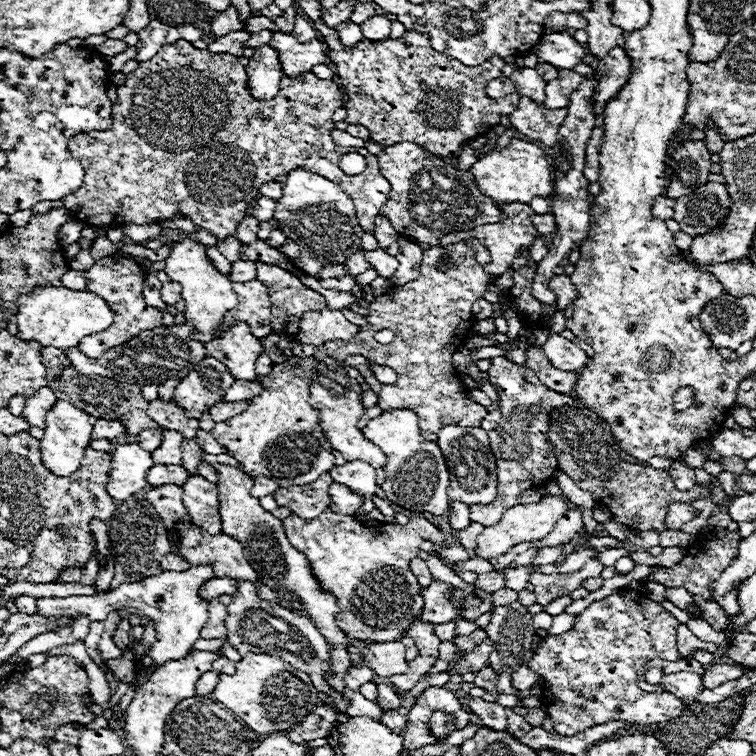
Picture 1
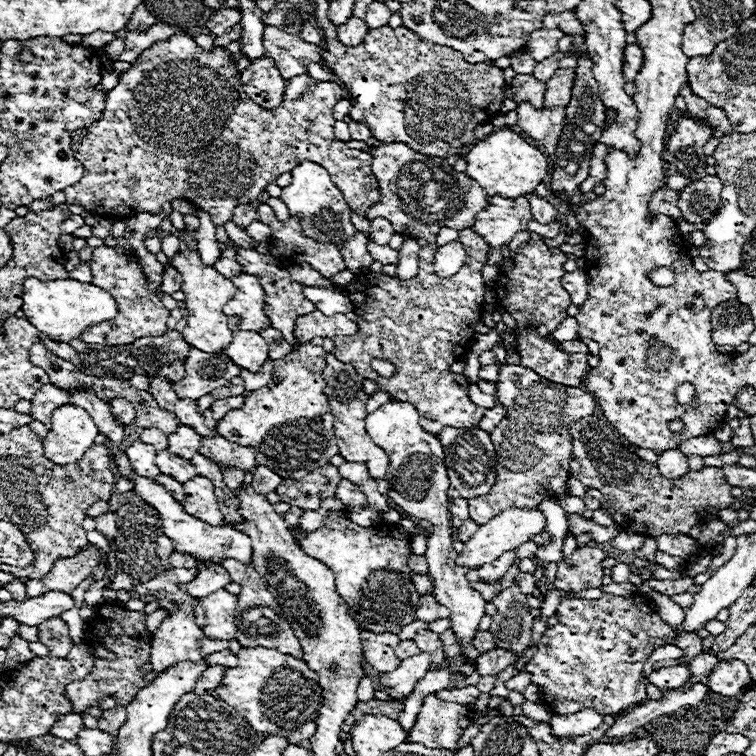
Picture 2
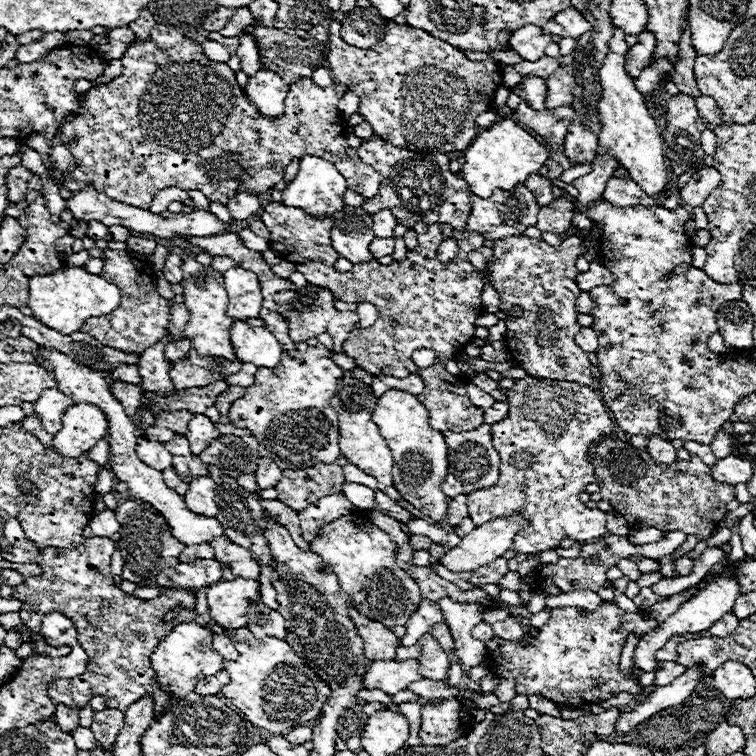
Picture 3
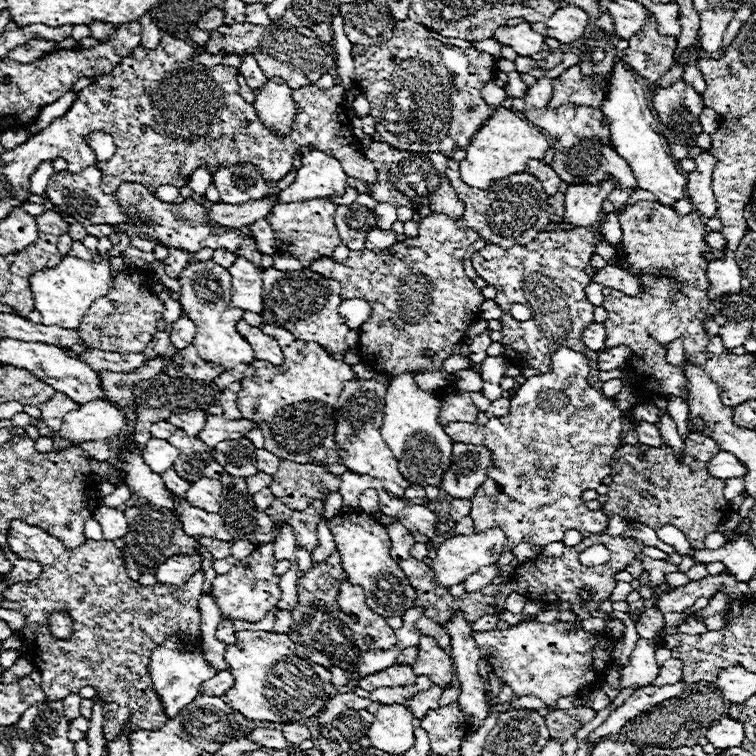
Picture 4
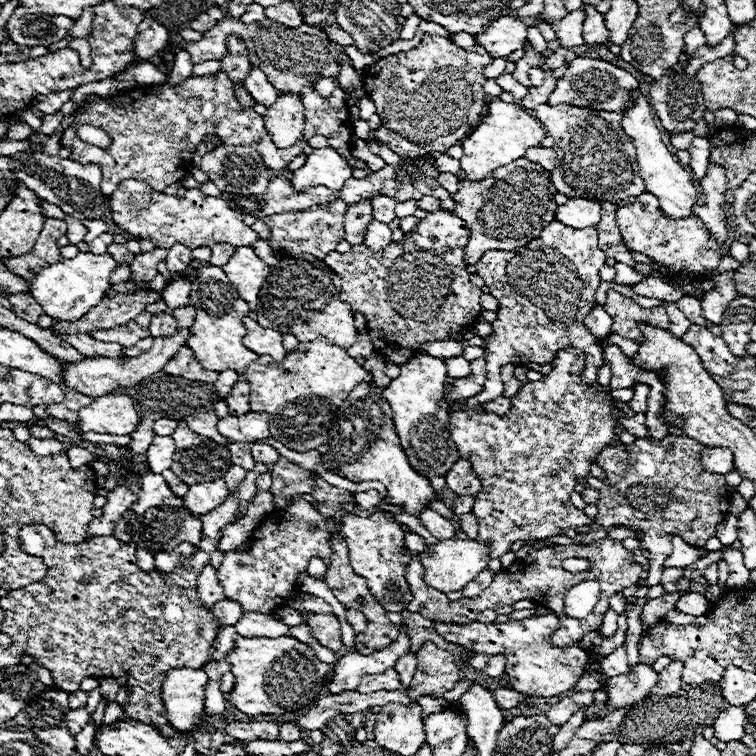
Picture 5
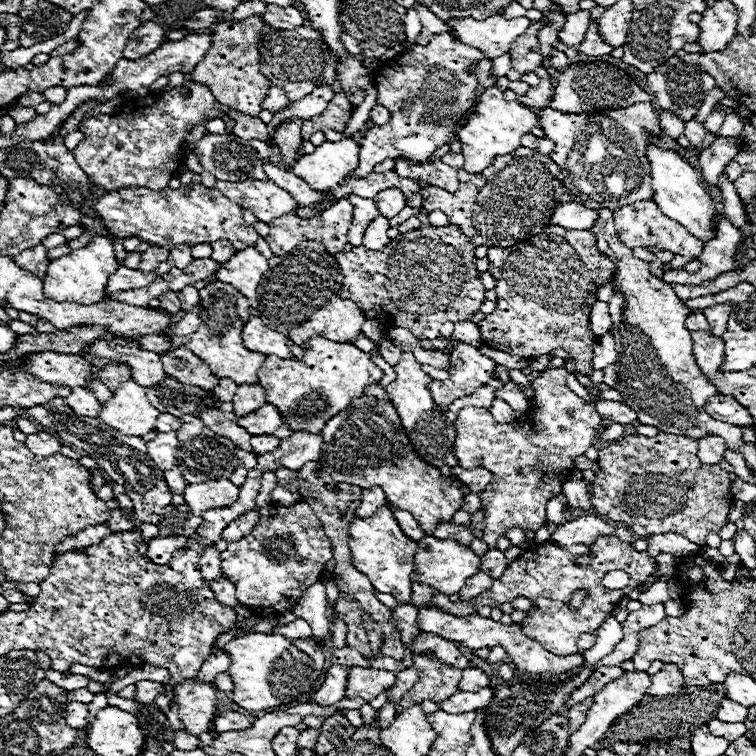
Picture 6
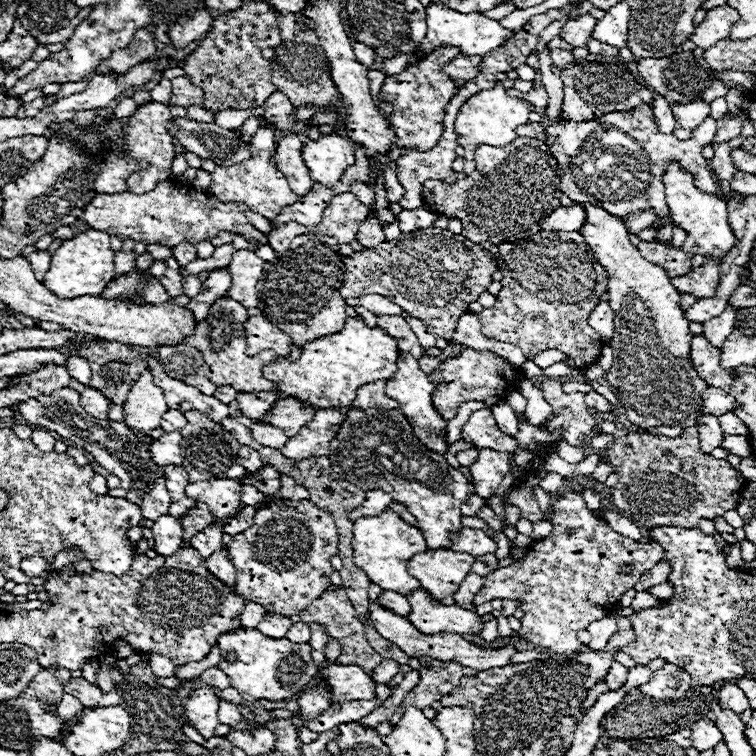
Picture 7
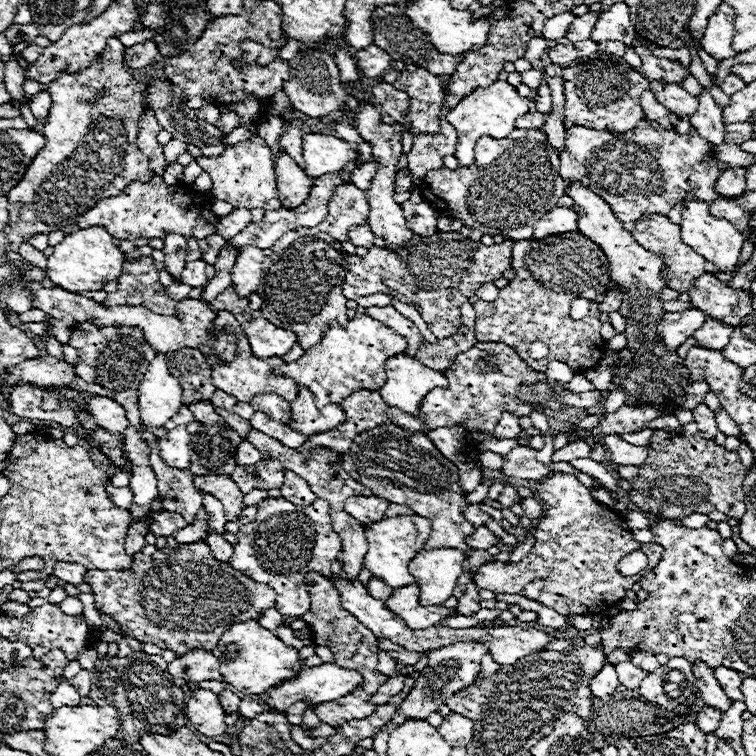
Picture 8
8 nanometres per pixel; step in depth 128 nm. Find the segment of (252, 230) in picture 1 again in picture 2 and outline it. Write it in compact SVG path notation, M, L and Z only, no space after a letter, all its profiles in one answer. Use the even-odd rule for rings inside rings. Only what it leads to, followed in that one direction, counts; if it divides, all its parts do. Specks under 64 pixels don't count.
M238 204L238 206L234 208L232 220L234 220L240 228L246 228L246 226L248 226L248 224L252 224L254 220L258 220L256 208L254 208L252 204Z

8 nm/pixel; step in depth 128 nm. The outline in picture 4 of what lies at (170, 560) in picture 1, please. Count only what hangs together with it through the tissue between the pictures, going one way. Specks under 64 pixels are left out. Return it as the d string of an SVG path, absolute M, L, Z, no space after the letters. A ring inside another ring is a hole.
M202 538L200 544L206 546L208 552L210 552L216 560L228 558L228 556L230 556L230 550L232 550L232 544L230 544L230 542L224 542L224 540L218 540L218 538Z

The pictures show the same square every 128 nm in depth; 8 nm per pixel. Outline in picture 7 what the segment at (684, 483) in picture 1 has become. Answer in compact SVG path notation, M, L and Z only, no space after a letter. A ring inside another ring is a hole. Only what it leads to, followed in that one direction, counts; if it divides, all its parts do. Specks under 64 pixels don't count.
M596 390L588 392L586 398L584 398L584 402L588 404L588 408L596 408L598 412L610 412L612 410L612 404L602 394L598 394Z

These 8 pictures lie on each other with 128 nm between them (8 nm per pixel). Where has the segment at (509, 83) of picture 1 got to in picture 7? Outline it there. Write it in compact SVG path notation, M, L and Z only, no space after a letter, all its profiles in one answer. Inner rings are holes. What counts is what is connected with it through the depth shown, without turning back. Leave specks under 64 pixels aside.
M540 80L534 82L534 88L532 88L530 92L526 92L524 98L526 98L534 108L540 108L540 110L546 108L546 104L548 104L548 94L546 94L546 90L544 90L544 86L542 86Z

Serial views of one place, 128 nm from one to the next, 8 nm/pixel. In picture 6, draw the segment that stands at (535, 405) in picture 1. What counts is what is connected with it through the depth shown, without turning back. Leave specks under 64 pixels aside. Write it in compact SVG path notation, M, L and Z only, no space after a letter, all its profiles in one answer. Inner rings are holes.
M564 368L542 372L542 376L532 380L532 386L536 390L536 400L520 428L514 424L498 424L486 408L476 406L460 410L458 422L454 424L454 448L460 466L486 466L496 476L480 494L480 510L486 514L482 540L488 548L496 548L498 538L512 526L538 530L546 522L548 500L570 480L574 458L594 444L598 428L602 426L602 416L594 410L594 404L584 404L584 400L566 386Z

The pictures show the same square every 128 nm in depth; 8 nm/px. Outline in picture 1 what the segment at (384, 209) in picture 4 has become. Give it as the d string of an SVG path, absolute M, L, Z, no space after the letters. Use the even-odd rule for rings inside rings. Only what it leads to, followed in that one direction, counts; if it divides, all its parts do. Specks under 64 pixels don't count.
M376 216L374 236L376 236L380 248L388 248L388 246L392 246L398 240L398 232L392 228L392 224L384 216Z

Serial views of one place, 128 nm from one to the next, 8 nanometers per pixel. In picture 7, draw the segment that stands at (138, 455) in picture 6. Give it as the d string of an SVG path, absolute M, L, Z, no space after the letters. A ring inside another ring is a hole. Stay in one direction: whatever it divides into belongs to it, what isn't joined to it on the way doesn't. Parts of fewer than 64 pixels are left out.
M58 388L52 394L44 394L42 398L32 398L24 400L18 404L20 414L34 426L42 426L46 430L56 430L64 440L70 440L78 448L86 448L102 468L110 470L114 476L122 480L122 488L128 492L128 500L140 506L142 520L158 520L160 516L168 514L170 508L170 496L164 486L164 474L160 472L160 466L152 460L152 454L148 452L146 444L142 444L128 426L114 422L114 420L96 420L92 418L80 404L80 394L74 388Z

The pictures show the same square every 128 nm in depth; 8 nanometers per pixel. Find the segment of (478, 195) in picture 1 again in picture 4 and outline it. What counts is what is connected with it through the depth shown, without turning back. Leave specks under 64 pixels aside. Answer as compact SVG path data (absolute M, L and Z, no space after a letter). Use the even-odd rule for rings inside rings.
M372 142L370 150L364 150L364 154L372 160L376 166L376 182L368 184L368 190L376 202L388 200L390 204L408 206L412 210L418 210L420 204L430 204L434 212L444 212L452 220L460 220L464 212L464 202L458 198L456 190L446 178L446 156L444 154L418 154L418 152L400 152L384 142Z

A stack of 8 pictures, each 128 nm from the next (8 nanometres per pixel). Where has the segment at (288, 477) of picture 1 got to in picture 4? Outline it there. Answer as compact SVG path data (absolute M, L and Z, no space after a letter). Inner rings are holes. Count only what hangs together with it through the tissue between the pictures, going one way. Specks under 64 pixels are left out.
M294 340L290 346L284 346L284 364L280 364L280 368L272 366L266 360L254 360L248 364L242 378L242 390L238 394L238 408L242 412L242 418L258 422L266 440L266 448L270 452L276 452L276 456L282 460L290 458L302 464L318 460L322 464L334 464L334 416L326 416L326 406L334 406L338 402L346 380L356 380L356 374L344 360L330 358L328 352L316 342Z

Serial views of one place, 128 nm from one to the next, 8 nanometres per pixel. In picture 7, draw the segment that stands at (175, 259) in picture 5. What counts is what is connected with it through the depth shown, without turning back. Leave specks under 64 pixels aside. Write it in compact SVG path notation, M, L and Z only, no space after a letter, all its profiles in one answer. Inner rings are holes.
M182 242L182 244L174 246L172 252L174 252L174 256L176 256L180 266L186 266L186 264L190 264L196 258L196 246L190 244L190 242Z

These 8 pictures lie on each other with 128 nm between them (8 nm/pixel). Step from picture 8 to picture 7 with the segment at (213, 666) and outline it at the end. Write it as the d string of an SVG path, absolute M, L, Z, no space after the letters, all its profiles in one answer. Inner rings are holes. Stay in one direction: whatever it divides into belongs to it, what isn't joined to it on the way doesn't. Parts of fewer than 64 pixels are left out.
M152 654L150 664L152 664L152 670L156 670L156 676L160 676L160 678L174 676L174 672L178 668L172 660L168 660L166 656L160 656L160 654ZM208 668L208 670L204 670L204 672L198 676L198 680L204 682L204 684L222 688L222 690L230 686L230 678L228 678L220 668Z

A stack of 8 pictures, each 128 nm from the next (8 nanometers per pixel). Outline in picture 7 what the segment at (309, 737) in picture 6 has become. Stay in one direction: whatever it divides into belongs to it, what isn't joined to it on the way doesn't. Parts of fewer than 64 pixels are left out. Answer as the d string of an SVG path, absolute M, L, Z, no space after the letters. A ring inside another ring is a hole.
M378 698L372 700L352 700L352 702L340 702L332 704L324 714L320 714L316 720L308 722L306 726L316 732L326 732L342 722L358 722L360 718L368 716L376 706L380 706Z

